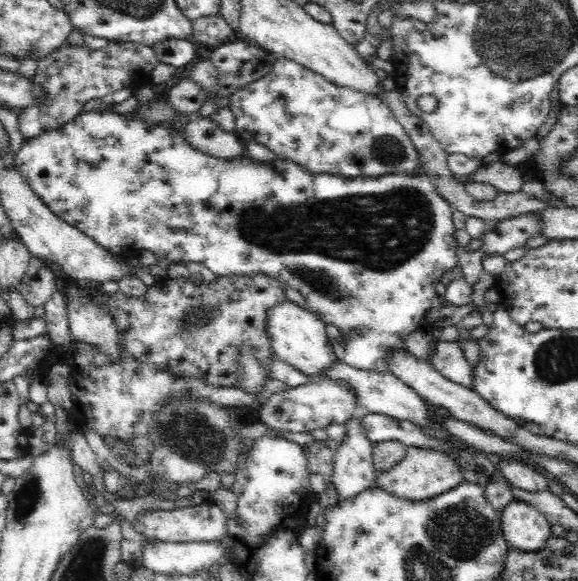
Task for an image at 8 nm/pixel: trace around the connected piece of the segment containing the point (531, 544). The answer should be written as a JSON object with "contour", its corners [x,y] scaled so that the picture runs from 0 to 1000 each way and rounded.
{"contour":[[[886,861],[865,878],[867,912],[886,945],[926,950],[953,923],[953,900],[927,871]]]}

